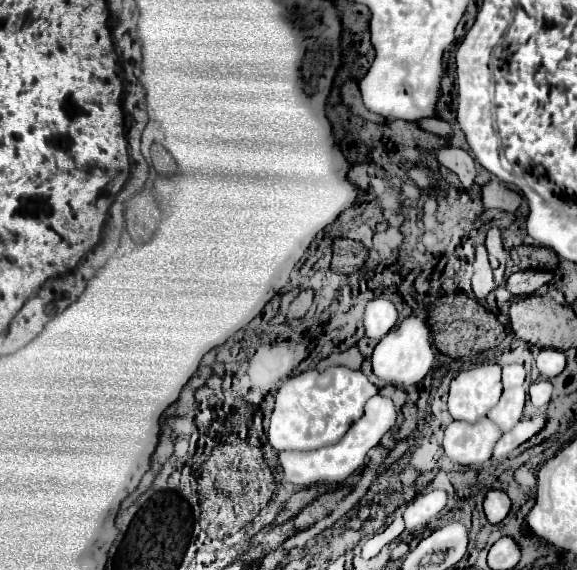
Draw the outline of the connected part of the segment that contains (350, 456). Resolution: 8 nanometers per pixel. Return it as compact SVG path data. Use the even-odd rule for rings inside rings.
M375 394L365 404L365 414L361 420L357 420L349 432L333 446L309 450L309 452L277 452L279 466L283 468L283 476L287 482L297 486L309 486L309 484L331 484L331 482L343 482L349 474L353 474L365 460L365 454L379 444L385 432L389 432L397 422L397 408L391 398L385 398L381 394Z

